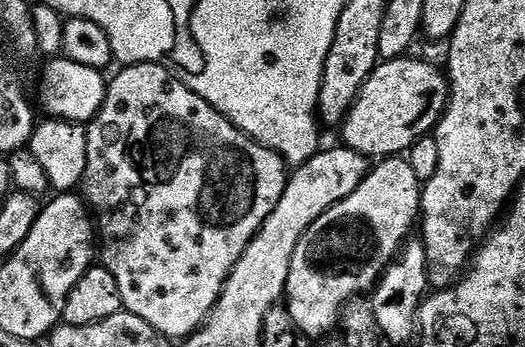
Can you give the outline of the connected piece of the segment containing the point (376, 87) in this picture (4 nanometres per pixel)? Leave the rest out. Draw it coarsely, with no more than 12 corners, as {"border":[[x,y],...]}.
{"border":[[388,59],[363,83],[342,142],[382,161],[434,132],[447,76]]}

